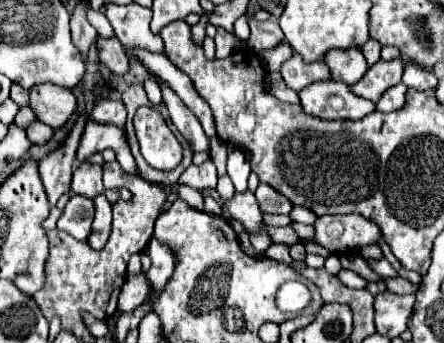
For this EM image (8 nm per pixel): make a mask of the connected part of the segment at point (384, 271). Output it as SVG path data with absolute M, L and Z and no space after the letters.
M368 259L368 264L370 268L379 274L381 277L396 277L398 276L397 272L391 267L390 263L386 259Z

